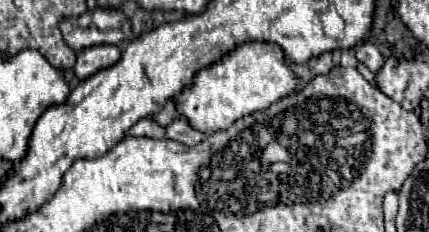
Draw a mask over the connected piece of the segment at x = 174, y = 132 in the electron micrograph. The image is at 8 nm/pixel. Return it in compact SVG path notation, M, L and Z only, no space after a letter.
M176 118L168 128L166 128L166 138L180 142L184 146L196 146L198 142L202 142L202 138L206 138L206 134L198 134L198 130L190 128L188 122L184 118Z

